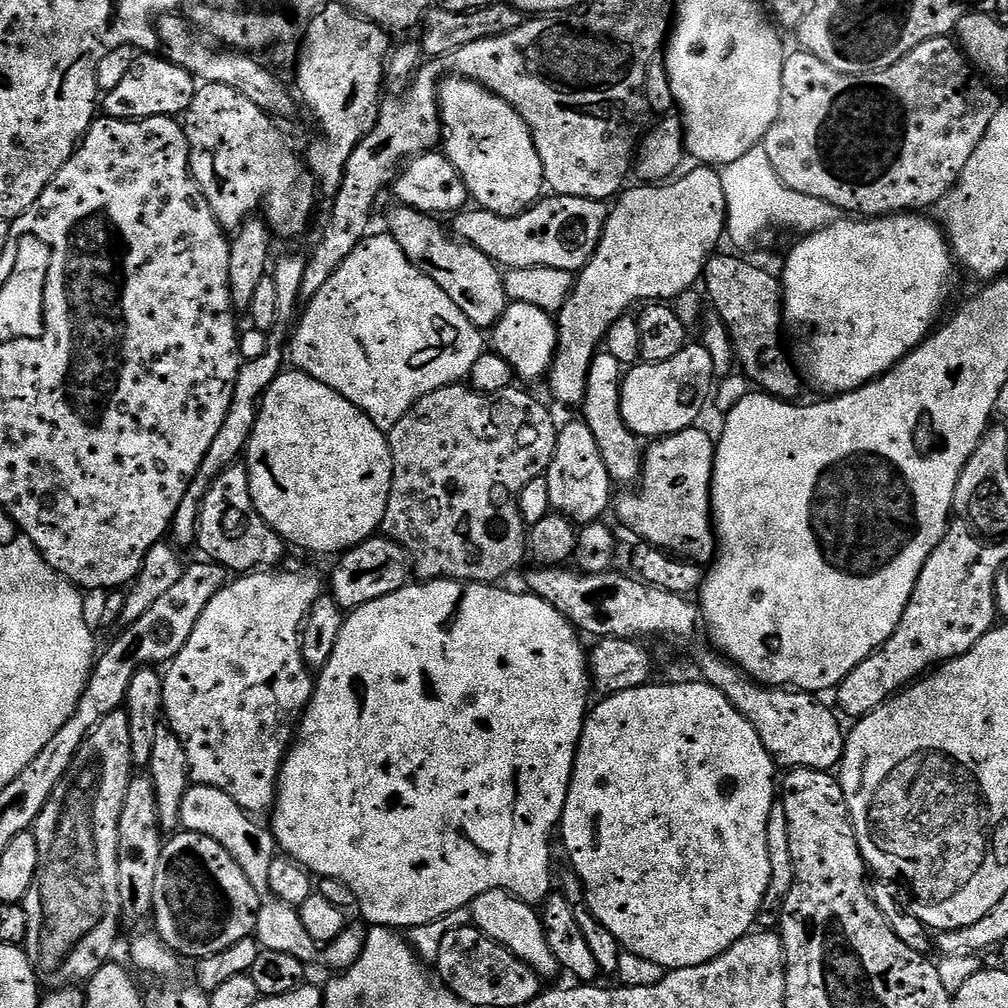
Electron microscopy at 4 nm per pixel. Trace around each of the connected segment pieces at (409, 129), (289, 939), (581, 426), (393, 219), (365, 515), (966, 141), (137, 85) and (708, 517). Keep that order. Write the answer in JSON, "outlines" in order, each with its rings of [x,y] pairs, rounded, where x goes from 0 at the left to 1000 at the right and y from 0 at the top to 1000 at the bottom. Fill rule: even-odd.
{"outlines":[[[[418,66],[408,80],[405,95],[397,95],[394,99],[382,98],[377,104],[377,114],[373,116],[373,124],[365,130],[365,135],[357,142],[356,147],[347,153],[347,161],[341,170],[341,179],[337,182],[337,189],[332,191],[333,207],[329,210],[329,222],[321,226],[321,238],[317,238],[305,255],[304,272],[300,272],[299,299],[305,300],[327,280],[331,268],[347,256],[347,252],[361,239],[362,227],[349,226],[349,222],[357,222],[369,210],[373,197],[381,186],[392,180],[398,166],[418,155],[420,151],[430,150],[438,142],[438,124],[437,122],[437,82],[438,74],[433,67]]],[[[189,779],[185,790],[181,792],[179,805],[180,820],[184,824],[204,827],[216,835],[230,851],[239,859],[240,865],[248,873],[253,887],[258,890],[256,915],[252,931],[259,940],[279,943],[296,950],[304,958],[316,952],[317,955],[329,961],[329,964],[338,964],[346,960],[358,948],[361,941],[364,920],[360,917],[346,916],[335,931],[323,938],[315,938],[308,930],[300,918],[299,909],[295,900],[280,895],[268,883],[268,856],[276,847],[277,837],[269,820],[252,815],[253,813],[242,802],[236,800],[232,792],[216,784],[215,781]]],[[[578,416],[567,417],[557,424],[552,431],[552,448],[542,469],[546,482],[548,507],[563,513],[572,521],[590,520],[599,507],[608,499],[609,477],[603,468],[603,461],[597,456],[593,438],[585,423]]],[[[392,203],[387,212],[387,233],[399,245],[411,264],[434,280],[447,299],[466,315],[472,324],[482,327],[491,323],[505,302],[501,292],[500,274],[486,255],[473,245],[440,228],[428,211],[409,205]]],[[[283,367],[264,387],[246,439],[244,463],[256,510],[289,543],[332,553],[378,527],[389,481],[384,432],[355,403],[302,369]]],[[[928,36],[925,40],[915,42],[915,46],[911,46],[903,54],[899,54],[899,58],[892,60],[887,65],[883,65],[879,69],[864,71],[858,75],[835,73],[806,52],[789,51],[783,51],[779,58],[776,71],[774,115],[770,119],[770,124],[759,135],[756,146],[760,149],[772,177],[776,177],[776,181],[780,181],[780,185],[784,185],[784,188],[792,188],[792,192],[804,192],[804,196],[815,196],[819,200],[831,204],[834,211],[837,212],[872,216],[897,212],[902,208],[921,208],[917,206],[923,205],[924,202],[932,203],[952,180],[954,169],[958,169],[958,161],[962,161],[962,153],[966,153],[966,149],[970,149],[978,129],[982,129],[982,121],[986,121],[994,102],[994,96],[983,87],[984,83],[969,70],[951,43],[940,36]]],[[[159,54],[140,55],[135,61],[133,69],[129,69],[129,73],[125,73],[125,78],[118,85],[113,85],[113,89],[102,92],[102,114],[118,119],[144,119],[145,117],[157,117],[158,115],[175,117],[186,111],[188,101],[194,95],[196,80],[194,76],[188,73],[187,68],[173,63],[169,58],[160,56]]],[[[694,423],[648,436],[639,448],[631,488],[623,488],[609,500],[611,512],[638,539],[670,548],[695,562],[710,554],[712,537],[706,514],[706,471],[710,437]]]]}

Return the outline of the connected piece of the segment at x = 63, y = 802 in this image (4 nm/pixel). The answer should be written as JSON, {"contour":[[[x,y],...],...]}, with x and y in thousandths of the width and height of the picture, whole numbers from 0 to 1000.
{"contour":[[[123,704],[110,706],[101,712],[101,716],[97,716],[97,720],[93,720],[93,724],[89,724],[69,764],[65,764],[62,776],[54,780],[50,796],[46,796],[35,815],[40,858],[22,896],[28,912],[28,953],[36,964],[37,973],[45,981],[59,982],[86,974],[98,960],[112,951],[111,943],[115,940],[115,932],[121,922],[117,879],[117,812],[121,812],[121,796],[125,796],[125,784],[132,769],[127,707]]]}

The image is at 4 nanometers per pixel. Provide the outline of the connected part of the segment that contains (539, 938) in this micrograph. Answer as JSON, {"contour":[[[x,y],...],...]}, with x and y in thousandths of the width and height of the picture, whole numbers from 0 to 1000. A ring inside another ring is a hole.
{"contour":[[[491,881],[485,885],[479,885],[466,898],[468,904],[468,917],[477,921],[483,929],[490,931],[502,942],[514,946],[518,954],[522,954],[537,970],[557,967],[558,961],[550,942],[544,934],[544,928],[540,922],[537,906],[529,898],[517,893],[508,885],[497,881]]]}

